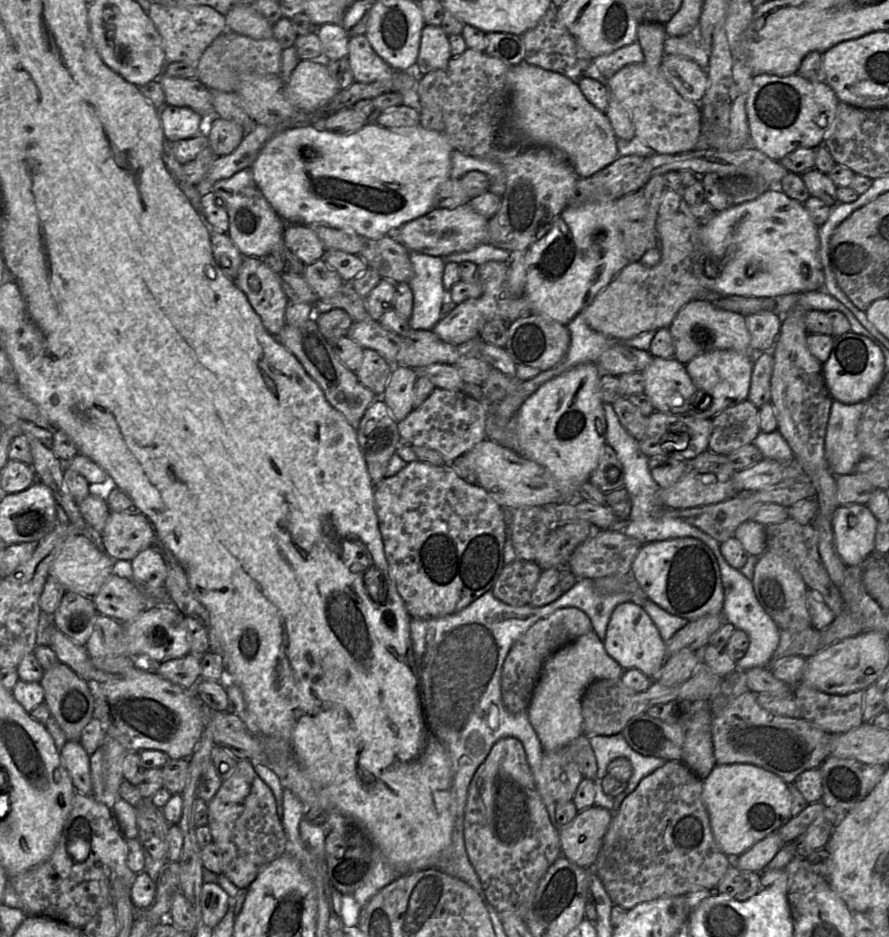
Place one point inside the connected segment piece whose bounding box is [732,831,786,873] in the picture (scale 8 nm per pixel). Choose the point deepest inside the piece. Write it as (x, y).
(755, 859)

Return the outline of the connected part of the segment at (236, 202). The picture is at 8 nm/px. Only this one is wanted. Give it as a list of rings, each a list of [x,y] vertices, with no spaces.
[[[250,168],[215,182],[212,191],[223,201],[229,218],[227,234],[244,257],[263,258],[272,252],[279,241],[283,241],[286,222],[276,213],[258,188]]]

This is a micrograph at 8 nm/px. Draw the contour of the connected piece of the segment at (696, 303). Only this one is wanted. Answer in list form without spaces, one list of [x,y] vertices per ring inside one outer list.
[[[692,300],[676,314],[669,326],[674,344],[674,358],[686,364],[694,357],[715,350],[735,350],[754,357],[746,317],[716,307],[706,300]]]

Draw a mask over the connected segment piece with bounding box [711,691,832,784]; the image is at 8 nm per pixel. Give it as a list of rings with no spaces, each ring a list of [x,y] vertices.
[[[750,691],[734,699],[720,713],[713,714],[711,733],[716,765],[752,764],[776,774],[786,784],[792,783],[802,772],[819,767],[830,756],[832,734],[802,718],[789,718],[768,712],[758,704],[756,694]]]

